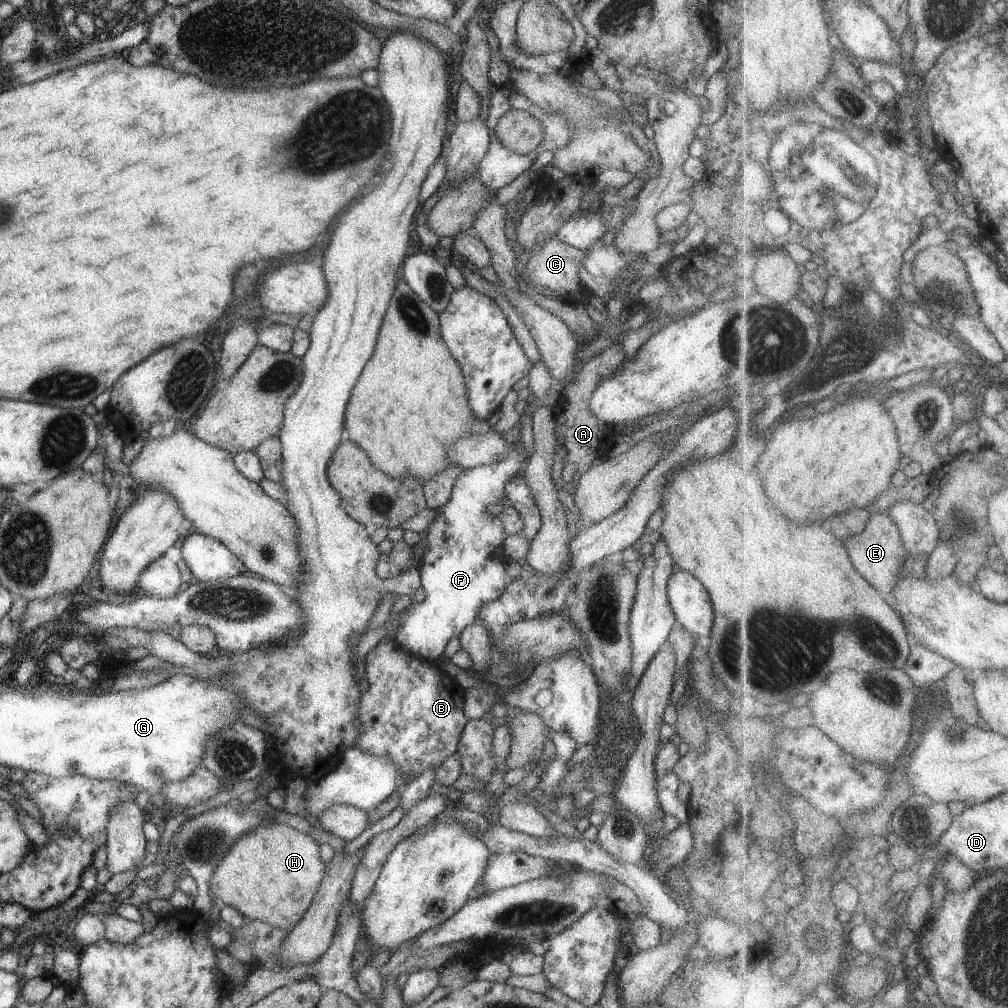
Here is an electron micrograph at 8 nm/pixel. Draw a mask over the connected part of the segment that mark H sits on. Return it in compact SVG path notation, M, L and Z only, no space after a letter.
M262 822L248 834L242 834L220 858L210 878L210 894L213 900L220 900L239 911L246 920L258 920L274 928L292 931L312 905L326 869L320 858L320 846L310 836L289 826L275 822Z

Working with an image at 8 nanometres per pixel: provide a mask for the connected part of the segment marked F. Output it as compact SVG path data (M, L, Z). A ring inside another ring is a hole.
M516 426L503 434L506 442L510 444L510 450L500 462L462 470L454 484L449 502L437 509L438 514L434 522L419 534L421 542L417 547L420 550L417 570L420 572L421 587L426 592L426 599L420 603L414 602L409 607L402 616L402 624L395 635L397 645L417 658L437 662L448 642L459 638L466 626L479 622L477 617L480 606L496 600L506 590L509 578L504 566L510 559L504 555L503 542L509 535L502 526L502 520L488 512L488 506L501 503L505 496L506 482L524 472L529 456L521 440L520 428L521 426Z

